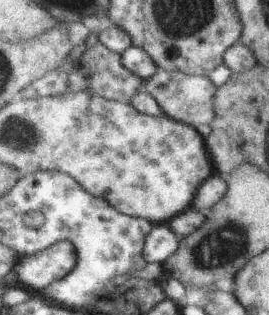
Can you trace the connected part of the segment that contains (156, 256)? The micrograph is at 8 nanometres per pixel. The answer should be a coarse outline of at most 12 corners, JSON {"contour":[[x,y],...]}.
{"contour":[[157,225],[144,245],[144,258],[164,264],[179,249],[177,234]]}

